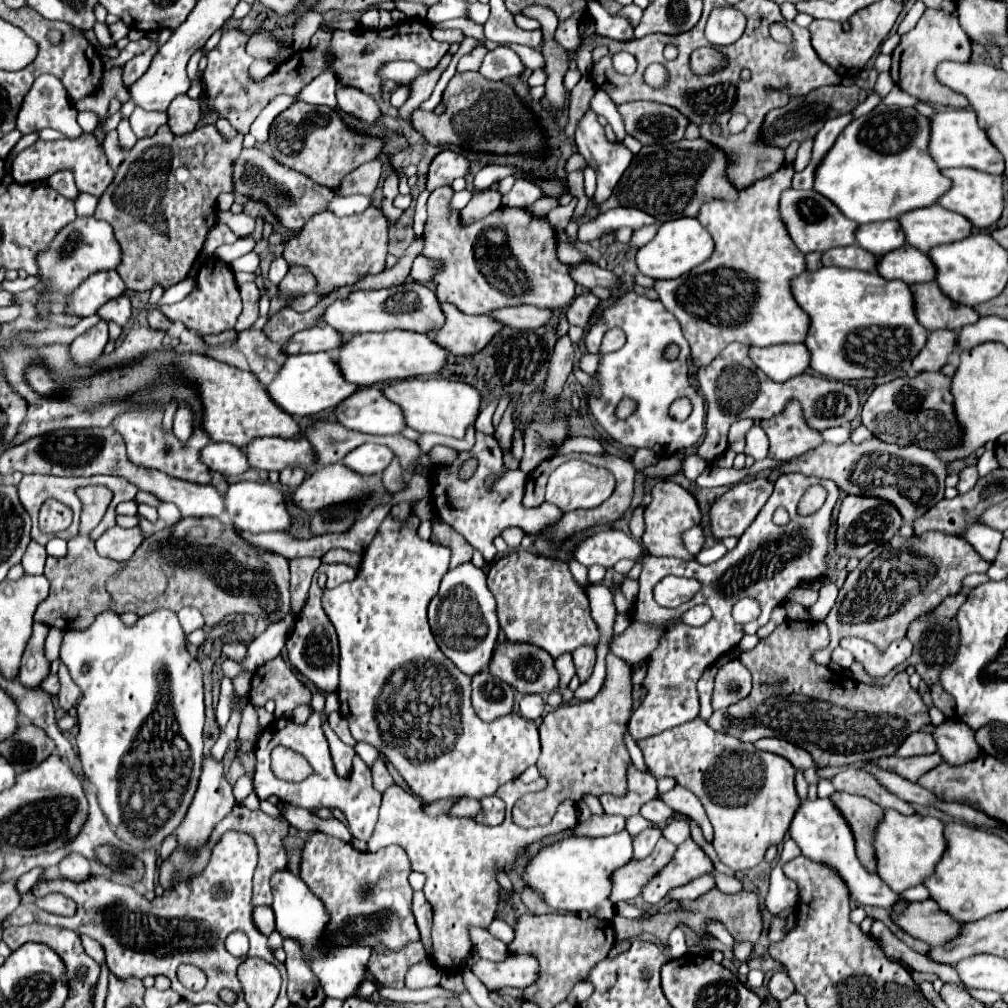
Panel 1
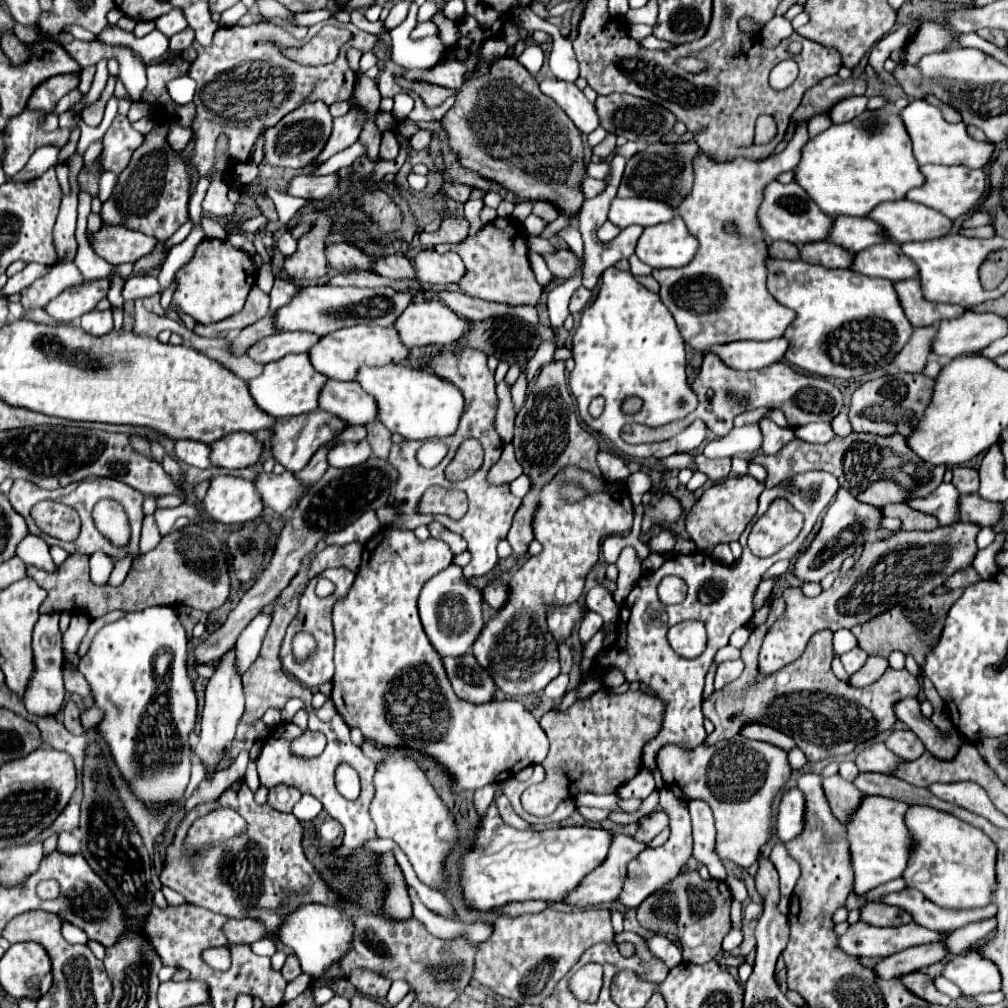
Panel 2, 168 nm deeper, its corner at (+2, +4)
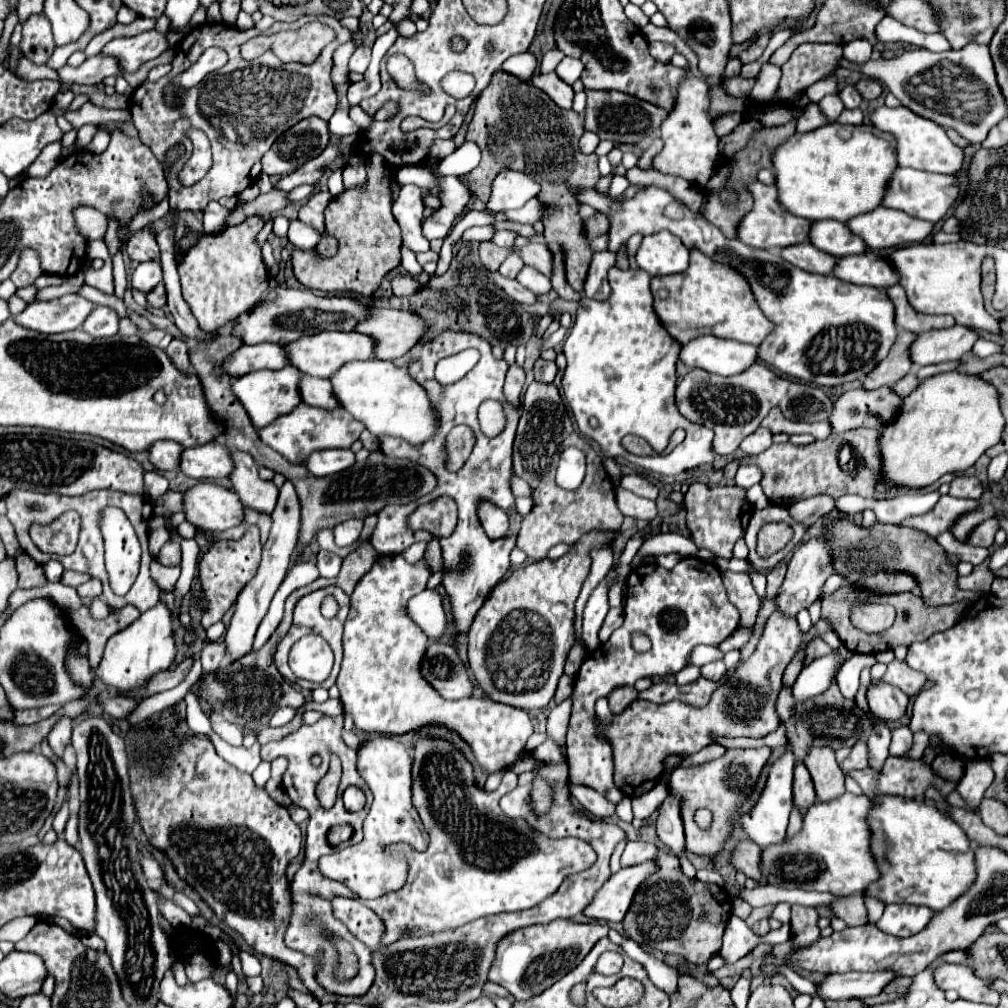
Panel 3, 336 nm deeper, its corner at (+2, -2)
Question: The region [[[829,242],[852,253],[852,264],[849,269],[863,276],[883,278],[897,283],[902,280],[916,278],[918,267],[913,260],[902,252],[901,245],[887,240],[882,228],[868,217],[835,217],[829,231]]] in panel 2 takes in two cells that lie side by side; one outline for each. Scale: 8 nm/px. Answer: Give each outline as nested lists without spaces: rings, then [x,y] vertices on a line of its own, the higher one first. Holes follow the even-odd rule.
[[[835,217],[829,231],[829,242],[845,248],[852,255],[865,250],[865,248],[870,248],[870,246],[882,244],[882,242],[887,241],[882,228],[868,217]]]
[[[889,240],[853,254],[849,269],[863,276],[883,278],[893,283],[918,276],[918,267],[904,255],[901,245]]]

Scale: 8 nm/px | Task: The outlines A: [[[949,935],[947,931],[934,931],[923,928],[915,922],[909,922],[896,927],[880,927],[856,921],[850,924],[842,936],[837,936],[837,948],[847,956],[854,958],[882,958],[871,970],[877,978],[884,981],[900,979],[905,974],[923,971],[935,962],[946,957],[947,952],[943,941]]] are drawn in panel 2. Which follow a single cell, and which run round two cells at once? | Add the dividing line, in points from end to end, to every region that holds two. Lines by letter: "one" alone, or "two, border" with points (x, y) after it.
A: two, border (942, 941), (913, 945), (882, 958)

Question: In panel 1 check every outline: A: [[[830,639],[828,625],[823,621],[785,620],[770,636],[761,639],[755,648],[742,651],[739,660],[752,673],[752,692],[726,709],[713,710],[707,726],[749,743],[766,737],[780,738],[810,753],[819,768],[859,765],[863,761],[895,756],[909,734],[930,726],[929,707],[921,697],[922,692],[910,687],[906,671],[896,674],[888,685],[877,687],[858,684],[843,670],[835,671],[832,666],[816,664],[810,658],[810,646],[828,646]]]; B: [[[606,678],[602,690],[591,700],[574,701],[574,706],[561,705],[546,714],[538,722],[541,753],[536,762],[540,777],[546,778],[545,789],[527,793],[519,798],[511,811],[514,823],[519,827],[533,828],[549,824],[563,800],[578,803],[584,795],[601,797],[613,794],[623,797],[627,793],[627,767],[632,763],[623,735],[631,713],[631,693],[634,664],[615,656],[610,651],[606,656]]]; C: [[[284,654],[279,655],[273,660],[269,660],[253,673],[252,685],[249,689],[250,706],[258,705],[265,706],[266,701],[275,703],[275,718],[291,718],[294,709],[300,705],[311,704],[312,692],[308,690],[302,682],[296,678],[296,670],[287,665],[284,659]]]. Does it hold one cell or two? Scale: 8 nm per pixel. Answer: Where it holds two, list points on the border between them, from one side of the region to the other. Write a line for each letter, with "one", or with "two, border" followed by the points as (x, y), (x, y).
A: one
B: one
C: one

